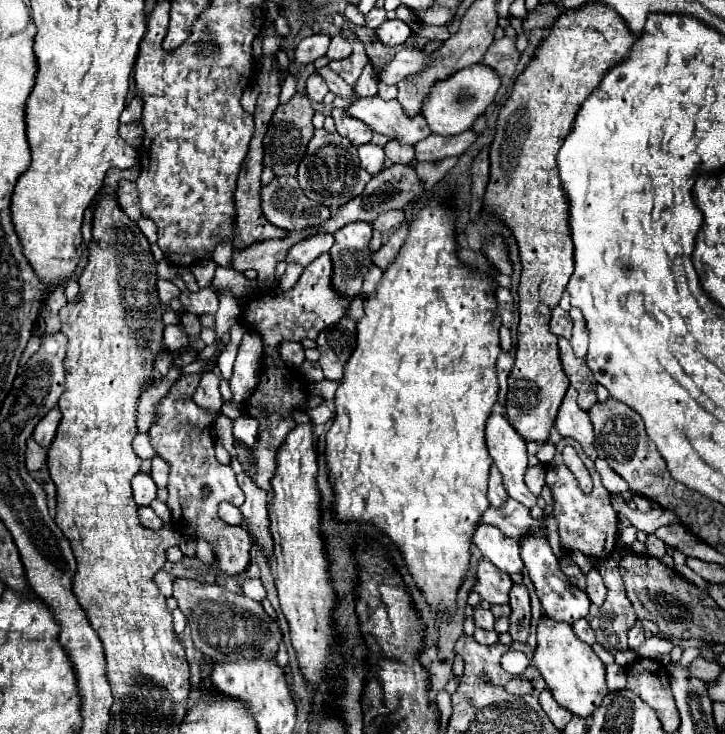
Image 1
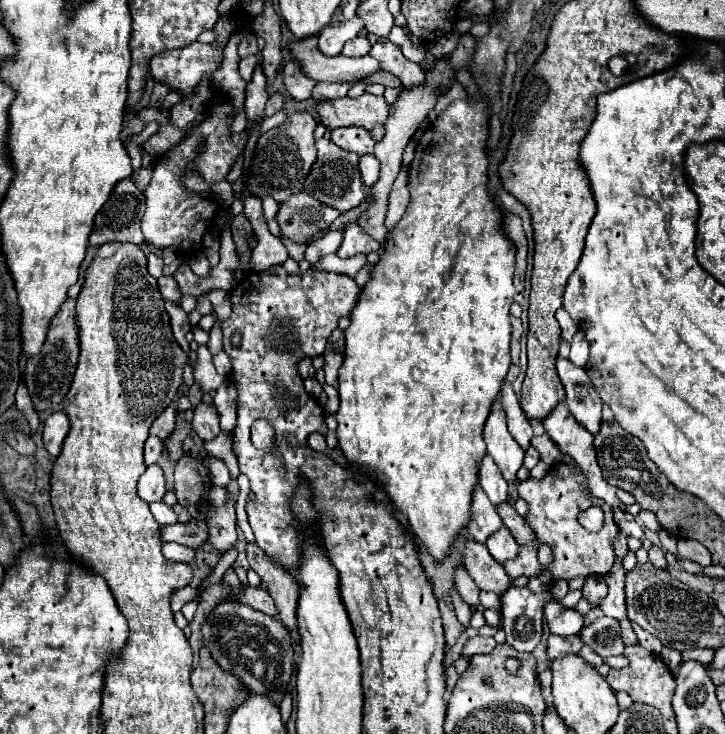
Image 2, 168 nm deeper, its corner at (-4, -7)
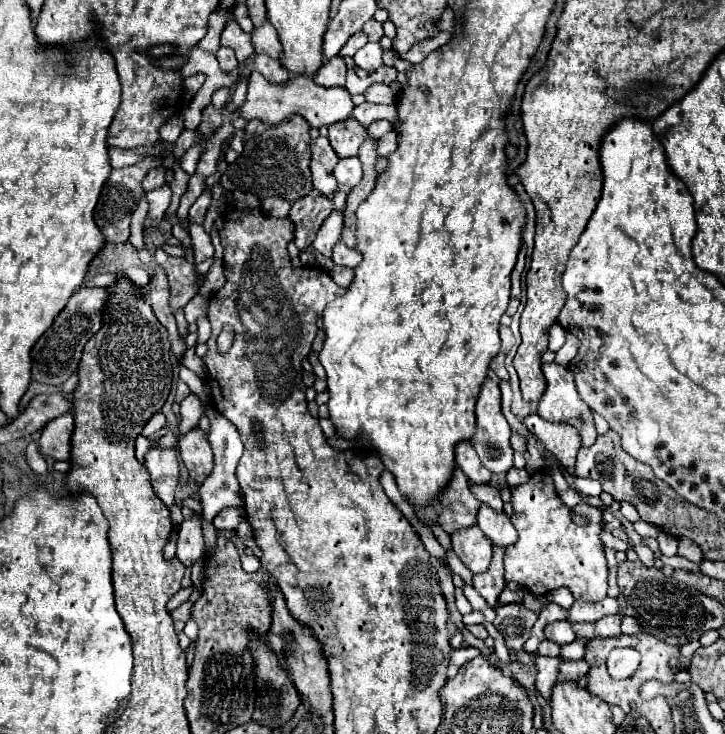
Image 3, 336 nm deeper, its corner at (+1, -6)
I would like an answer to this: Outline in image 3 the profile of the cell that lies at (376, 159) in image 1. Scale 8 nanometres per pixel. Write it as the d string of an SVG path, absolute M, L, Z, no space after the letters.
M348 157L340 159L340 163L334 167L334 177L338 185L344 185L348 189L356 187L358 181L362 179L362 163L358 157Z

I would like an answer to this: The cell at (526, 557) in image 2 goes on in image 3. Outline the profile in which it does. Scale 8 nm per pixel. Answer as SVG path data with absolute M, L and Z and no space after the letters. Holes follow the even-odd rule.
M544 469L532 473L524 485L512 489L512 507L512 523L518 531L518 541L506 549L504 581L516 581L534 595L546 595L554 589L566 587L576 601L602 601L606 597L608 577L600 541L602 511L586 503L580 503L574 509L566 507L554 489L550 473ZM572 515L584 517L588 525L576 525Z

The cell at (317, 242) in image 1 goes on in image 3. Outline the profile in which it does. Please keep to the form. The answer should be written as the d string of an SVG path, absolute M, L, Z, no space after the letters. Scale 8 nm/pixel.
M334 209L328 219L322 223L312 247L322 253L324 257L330 257L332 247L340 241L340 231L342 231L342 213L338 209Z

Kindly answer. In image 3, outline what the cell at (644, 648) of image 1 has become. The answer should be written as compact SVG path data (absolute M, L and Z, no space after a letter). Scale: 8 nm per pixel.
M566 661L560 663L558 667L558 681L580 681L582 675L588 673L588 663L586 661Z

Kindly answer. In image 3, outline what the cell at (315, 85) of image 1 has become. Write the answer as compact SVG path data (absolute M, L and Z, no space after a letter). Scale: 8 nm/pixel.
M334 57L330 61L326 61L320 71L316 73L314 81L322 87L344 87L346 83L346 63L342 57Z

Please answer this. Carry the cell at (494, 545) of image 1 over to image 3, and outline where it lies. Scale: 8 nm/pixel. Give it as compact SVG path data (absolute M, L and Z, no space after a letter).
M480 505L478 509L478 527L492 539L498 547L508 547L516 543L518 535L514 525L510 523L510 517L504 511L494 511L488 505Z

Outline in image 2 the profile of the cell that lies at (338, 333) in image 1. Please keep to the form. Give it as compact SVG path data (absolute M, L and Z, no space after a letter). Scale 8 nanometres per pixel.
M333 330L333 334L329 336L327 340L327 348L323 352L323 358L325 358L325 378L327 378L327 384L335 386L339 384L339 368L343 366L343 358L345 358L345 332L343 330Z

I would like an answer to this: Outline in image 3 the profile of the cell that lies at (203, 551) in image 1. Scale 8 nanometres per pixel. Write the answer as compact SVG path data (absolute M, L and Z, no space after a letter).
M224 509L214 517L214 527L218 531L232 531L238 527L238 523L244 519L242 509Z

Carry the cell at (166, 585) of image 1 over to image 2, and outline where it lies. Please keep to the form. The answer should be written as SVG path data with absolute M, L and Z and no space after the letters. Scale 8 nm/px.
M191 586L173 590L173 594L171 594L171 610L173 612L179 612L183 608L183 604L187 604L189 600L193 600L195 596L197 596L197 590L193 590Z

